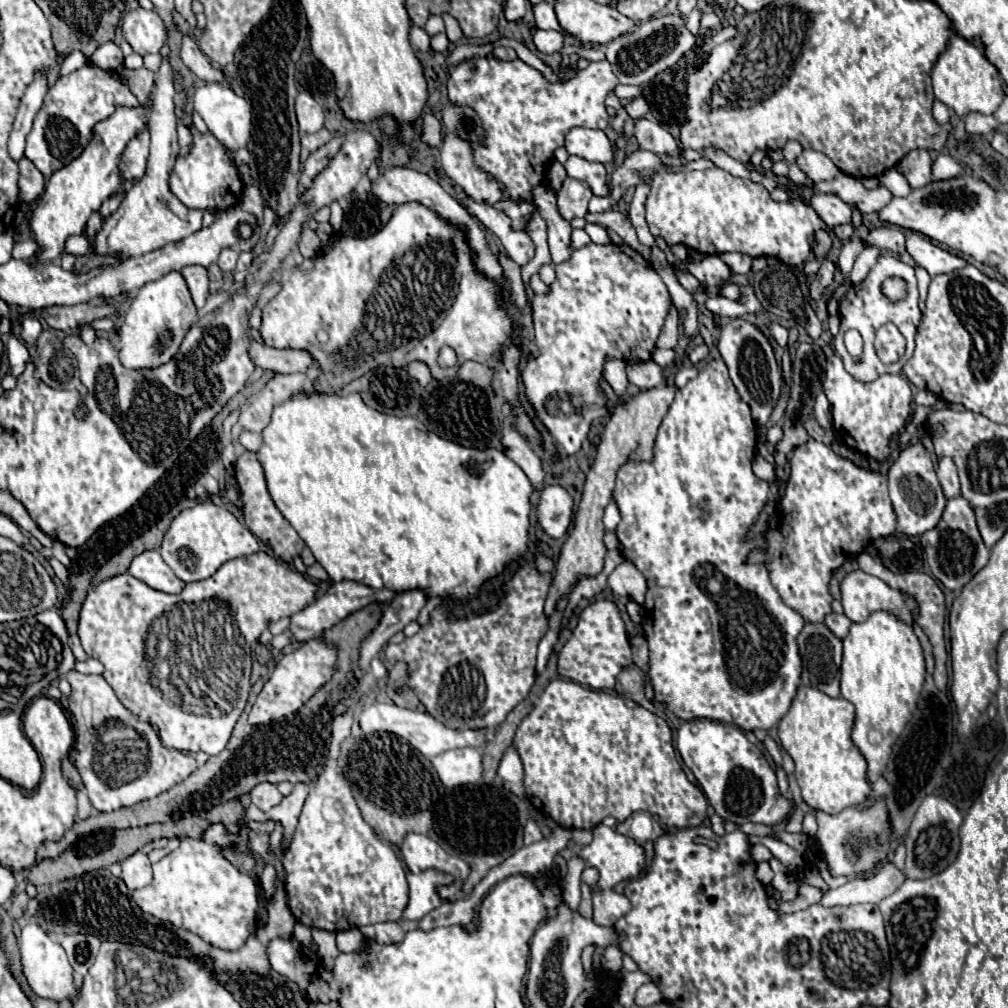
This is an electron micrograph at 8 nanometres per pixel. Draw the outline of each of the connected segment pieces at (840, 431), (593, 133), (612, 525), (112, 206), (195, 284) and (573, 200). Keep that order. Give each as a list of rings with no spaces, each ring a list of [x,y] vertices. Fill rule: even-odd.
[[[828,359],[824,393],[832,407],[832,425],[838,441],[878,461],[884,461],[890,455],[888,449],[890,437],[896,435],[906,425],[906,419],[910,415],[912,391],[908,379],[902,373],[880,375],[878,381],[864,385],[844,371],[842,359]]]
[[[572,127],[566,133],[566,149],[570,155],[584,157],[586,161],[596,161],[596,163],[612,161],[612,145],[604,131]]]
[[[612,501],[612,503],[606,507],[606,513],[604,513],[604,527],[606,527],[606,531],[616,533],[616,525],[618,525],[618,523],[620,523],[620,513],[618,513],[616,503]]]
[[[124,191],[122,193],[114,193],[112,197],[108,197],[104,203],[102,203],[102,207],[100,207],[100,213],[104,215],[104,217],[108,217],[108,215],[112,215],[118,207],[120,207],[120,203],[122,203],[122,199],[124,199]]]
[[[192,265],[192,267],[184,267],[182,275],[184,275],[184,281],[186,281],[186,285],[188,285],[190,293],[192,293],[194,305],[198,309],[202,309],[208,295],[210,295],[208,293],[208,273],[206,273],[206,269]]]
[[[566,177],[556,193],[558,193],[556,195],[558,211],[566,221],[572,221],[574,217],[584,217],[588,213],[588,201],[592,197],[592,189],[584,181]]]

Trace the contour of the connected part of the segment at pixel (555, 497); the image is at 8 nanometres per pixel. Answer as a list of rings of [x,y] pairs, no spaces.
[[[558,485],[546,487],[538,497],[536,521],[548,537],[560,539],[572,521],[572,497]]]

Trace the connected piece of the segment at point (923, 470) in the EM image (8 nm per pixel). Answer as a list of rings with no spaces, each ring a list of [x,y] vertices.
[[[919,442],[900,451],[896,461],[890,465],[888,473],[890,499],[896,511],[896,531],[904,535],[922,535],[934,529],[944,513],[946,497],[938,481],[930,453]]]

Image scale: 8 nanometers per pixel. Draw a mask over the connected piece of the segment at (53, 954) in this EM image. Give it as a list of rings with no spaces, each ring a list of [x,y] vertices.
[[[28,923],[22,927],[20,933],[20,959],[22,959],[22,971],[24,977],[28,981],[28,985],[32,987],[32,991],[38,997],[44,999],[52,999],[52,1001],[66,1001],[74,995],[74,987],[72,987],[72,967],[64,955],[64,949],[52,941],[48,937],[46,931],[42,931],[38,925]]]

